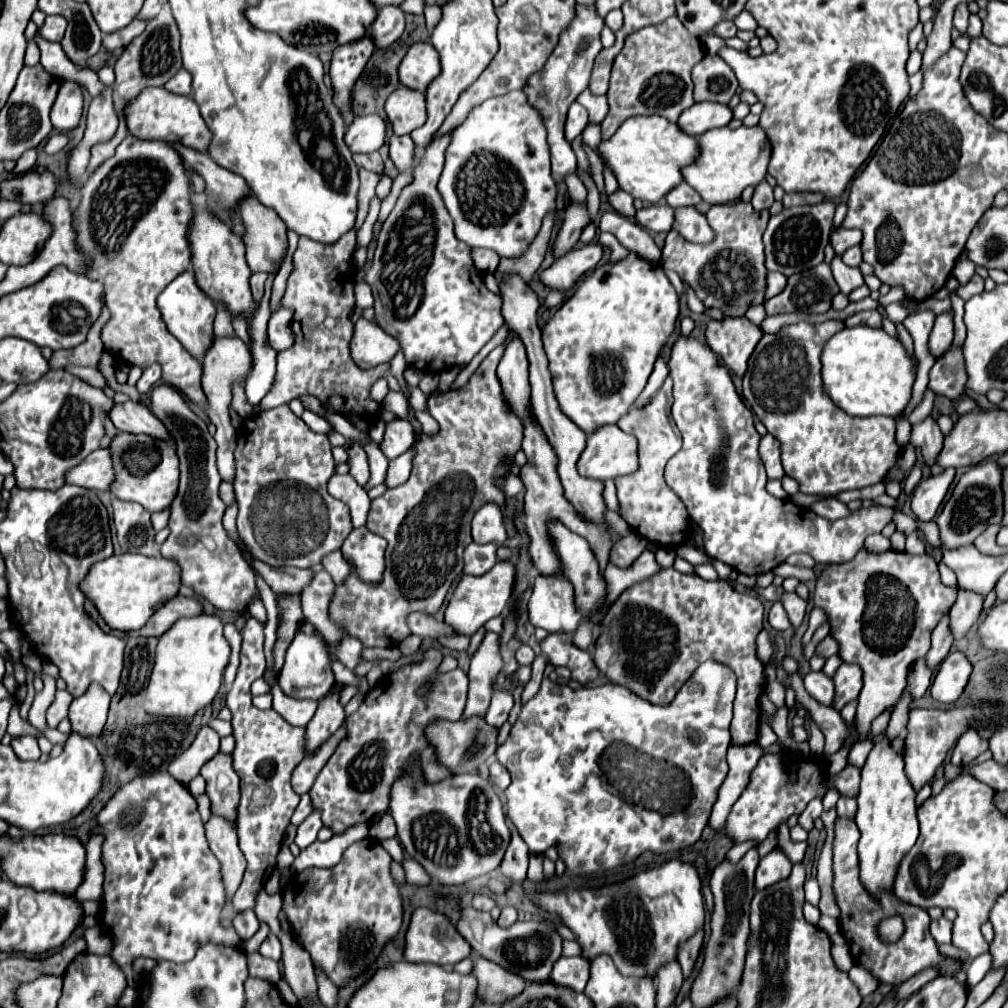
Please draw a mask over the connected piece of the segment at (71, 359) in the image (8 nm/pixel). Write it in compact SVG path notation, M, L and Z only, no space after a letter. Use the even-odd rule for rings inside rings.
M102 309L102 315L100 319L92 325L90 333L88 333L88 339L82 343L82 345L76 345L74 349L60 349L60 351L54 351L52 359L50 359L50 367L54 369L64 369L66 365L84 365L84 367L98 367L98 361L100 361L100 353L104 349L102 345L102 339L100 339L100 331L102 331L102 325L110 319L110 311Z

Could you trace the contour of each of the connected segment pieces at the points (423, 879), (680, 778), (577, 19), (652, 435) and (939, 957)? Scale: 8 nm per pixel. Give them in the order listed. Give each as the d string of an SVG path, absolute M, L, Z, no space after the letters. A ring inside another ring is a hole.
M404 857L402 867L404 867L404 873L406 873L406 883L410 883L410 885L418 885L418 887L422 887L422 885L430 885L430 877L428 877L428 873L426 873L426 871L422 869L422 865L416 863L414 859Z
M710 661L694 671L694 675L682 685L678 691L678 697L670 705L652 705L650 701L630 693L628 689L612 683L604 683L602 687L588 687L582 691L572 691L566 685L558 685L550 679L542 679L542 685L538 693L522 705L522 711L516 719L516 723L510 729L508 739L498 747L496 757L498 761L508 769L512 783L504 791L506 795L506 815L512 821L512 825L518 829L520 837L526 841L530 853L544 853L548 847L558 849L558 857L566 863L566 871L574 875L586 875L586 873L598 873L598 871L608 871L618 865L630 863L638 859L644 851L652 853L668 853L668 851L682 851L692 847L700 835L702 829L708 825L708 817L712 811L712 805L716 801L718 787L722 785L728 765L726 765L726 749L730 745L730 721L732 721L732 703L734 703L734 693L736 693L736 677L728 665L722 665L718 661ZM638 751L658 759L658 761L638 761ZM600 789L608 791L608 795L600 795Z
M578 5L574 11L574 21L570 21L570 27L560 33L560 41L546 61L544 69L532 75L524 87L524 93L528 95L528 103L536 107L542 117L548 131L548 147L550 147L550 163L552 163L552 177L556 183L564 181L568 173L576 171L576 157L572 151L572 145L564 139L564 121L566 111L572 101L588 87L588 79L592 73L594 57L600 53L600 31L604 27L604 19L596 13L596 5Z
M670 377L664 381L656 397L644 409L630 409L616 425L636 437L638 441L638 471L628 477L616 477L620 517L644 539L662 545L662 547L680 547L688 535L688 513L682 505L680 497L672 493L672 489L664 481L664 467L670 457L682 447L682 437L678 429L672 425L670 415L672 405L672 381Z
M836 821L836 839L834 839L834 893L838 907L842 911L840 915L840 927L844 933L844 939L850 945L850 953L856 963L866 967L880 983L892 983L900 985L902 981L914 977L922 969L936 967L938 975L956 977L958 971L964 969L964 963L952 957L946 957L938 951L934 939L928 933L930 917L924 913L924 909L914 909L914 905L902 905L894 893L884 893L882 901L874 901L868 891L862 887L858 879L858 853L856 845L860 839L860 831L854 821ZM892 915L902 915L906 931L896 943L882 943L876 937L876 921Z

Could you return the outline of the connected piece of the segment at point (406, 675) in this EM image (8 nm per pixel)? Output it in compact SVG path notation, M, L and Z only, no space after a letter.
M426 649L424 653L426 657L418 665L402 665L402 669L384 675L374 691L366 695L360 709L346 717L348 735L340 741L310 789L312 807L320 809L322 823L334 833L342 833L356 823L370 823L374 815L388 811L390 789L404 773L410 755L418 755L420 773L426 783L438 783L448 777L446 769L436 763L434 751L426 745L424 727L430 719L460 719L468 693L468 677L462 669L454 669L440 675L428 695L416 695L422 681L436 675L434 671L444 657L440 649Z

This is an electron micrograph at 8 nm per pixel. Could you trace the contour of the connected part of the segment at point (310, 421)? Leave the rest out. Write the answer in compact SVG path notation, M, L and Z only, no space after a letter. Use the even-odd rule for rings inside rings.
M304 411L304 413L302 413L302 421L304 421L312 431L318 431L318 433L328 433L328 431L330 431L328 423L324 423L324 419L318 419L318 415L314 415L312 411Z

